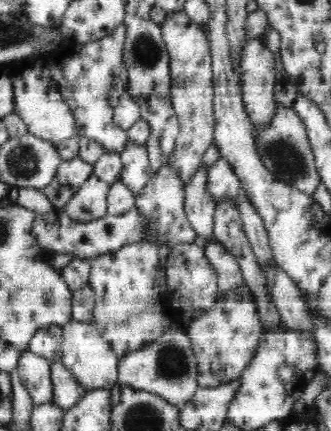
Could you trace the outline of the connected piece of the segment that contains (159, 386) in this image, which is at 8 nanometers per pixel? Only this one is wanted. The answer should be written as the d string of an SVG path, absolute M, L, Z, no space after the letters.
M178 322L152 344L136 352L126 352L126 356L119 359L118 380L122 387L151 392L153 395L161 396L170 404L182 406L192 400L199 386L197 371L194 370L193 350L189 344L186 327Z

